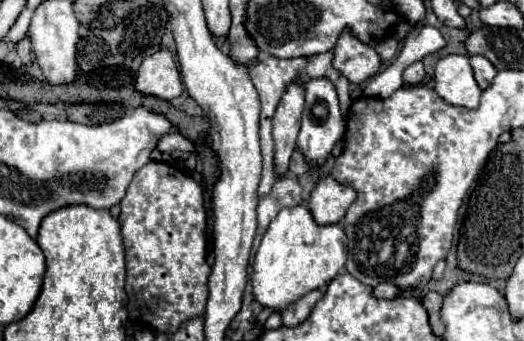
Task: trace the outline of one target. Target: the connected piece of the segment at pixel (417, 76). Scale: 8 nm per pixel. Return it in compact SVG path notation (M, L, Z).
M414 62L410 64L406 70L404 70L404 82L410 84L410 86L416 86L416 84L422 84L424 80L424 64L422 62Z

